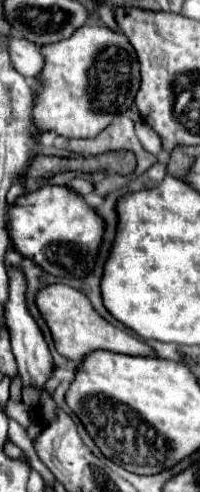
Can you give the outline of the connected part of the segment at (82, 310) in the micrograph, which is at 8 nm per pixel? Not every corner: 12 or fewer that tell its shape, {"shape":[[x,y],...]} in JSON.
{"shape":[[62,283],[36,295],[58,353],[150,357],[144,341],[100,317]]}

